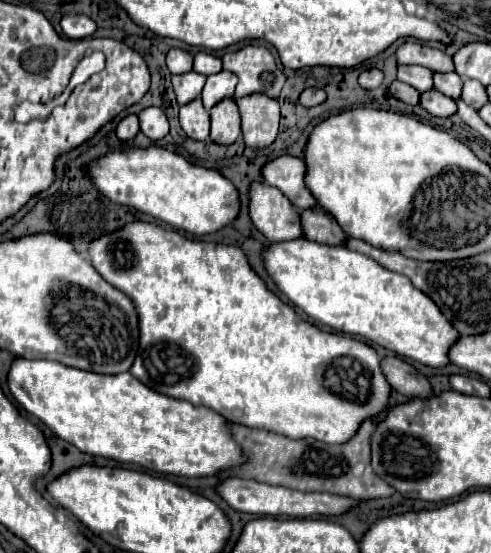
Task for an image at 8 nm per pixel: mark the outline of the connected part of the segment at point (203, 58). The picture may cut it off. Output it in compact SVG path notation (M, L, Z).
M198 52L194 56L194 72L210 76L210 74L216 74L220 70L222 70L222 60L218 56L212 56L208 52Z

